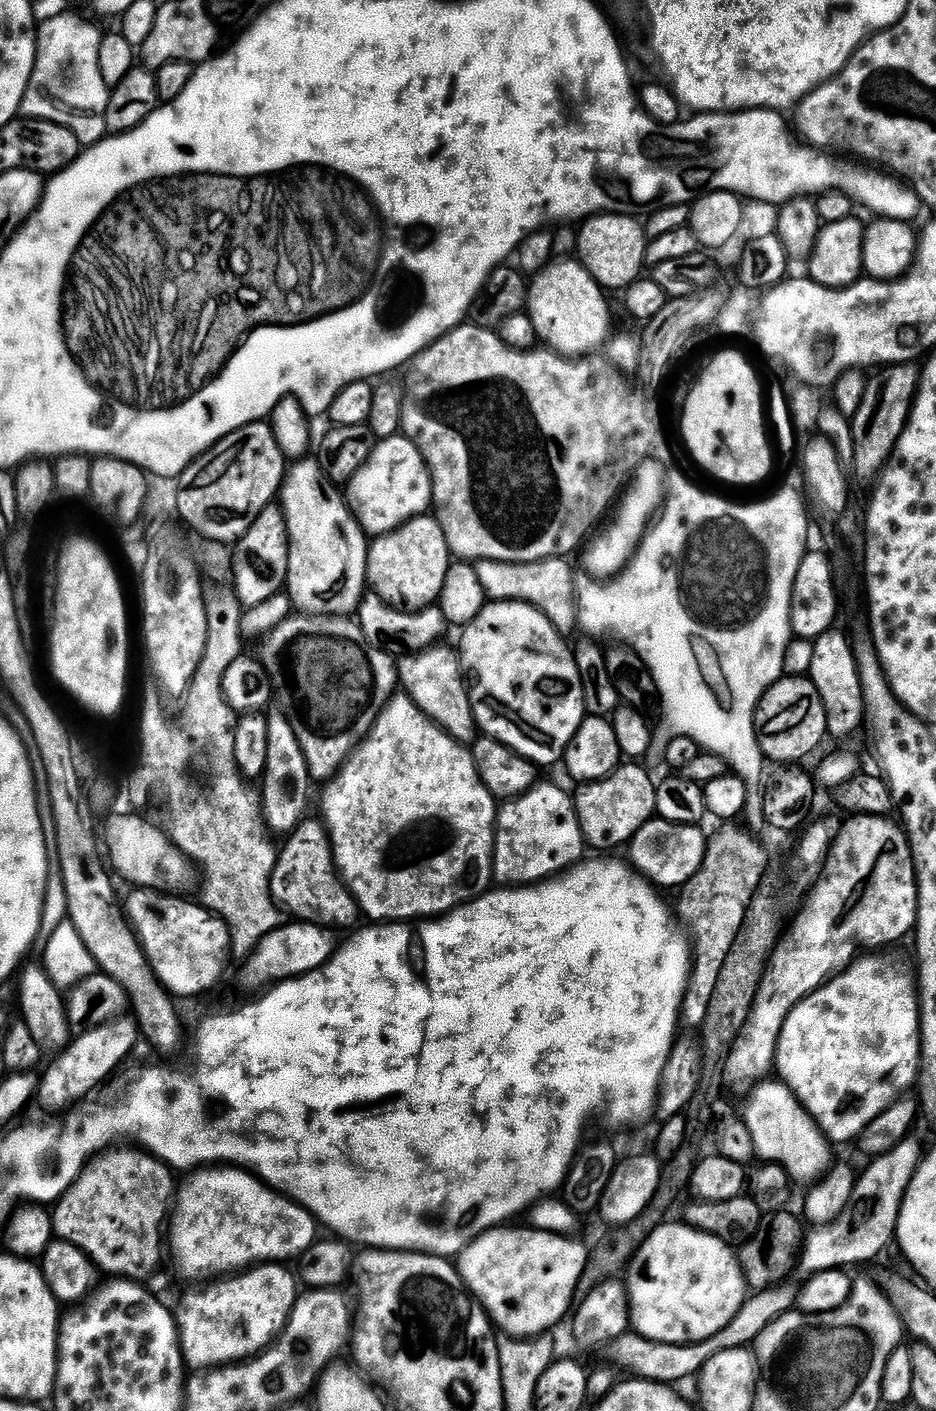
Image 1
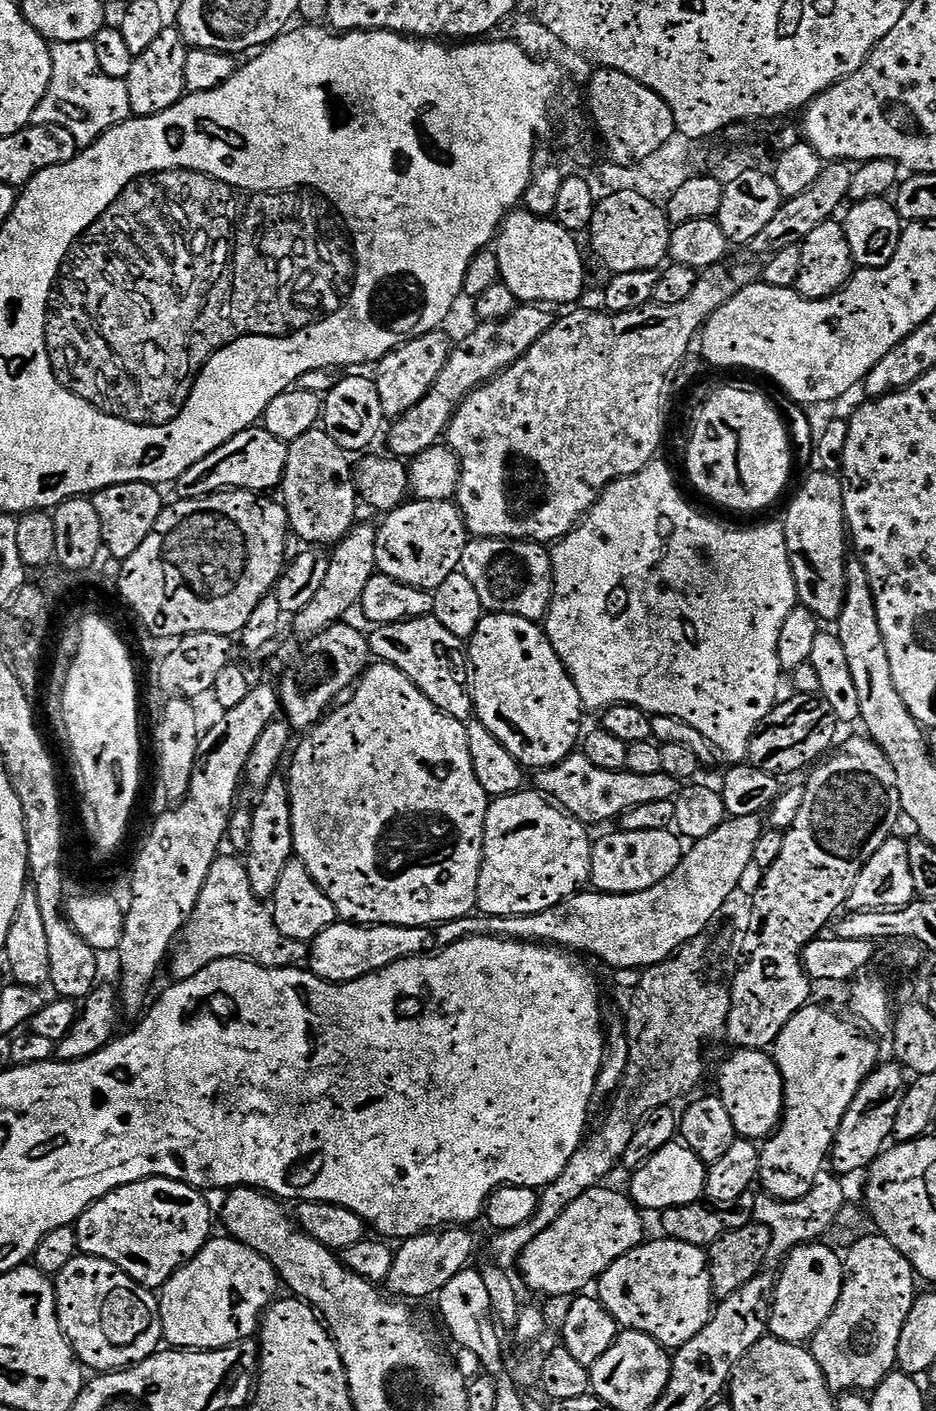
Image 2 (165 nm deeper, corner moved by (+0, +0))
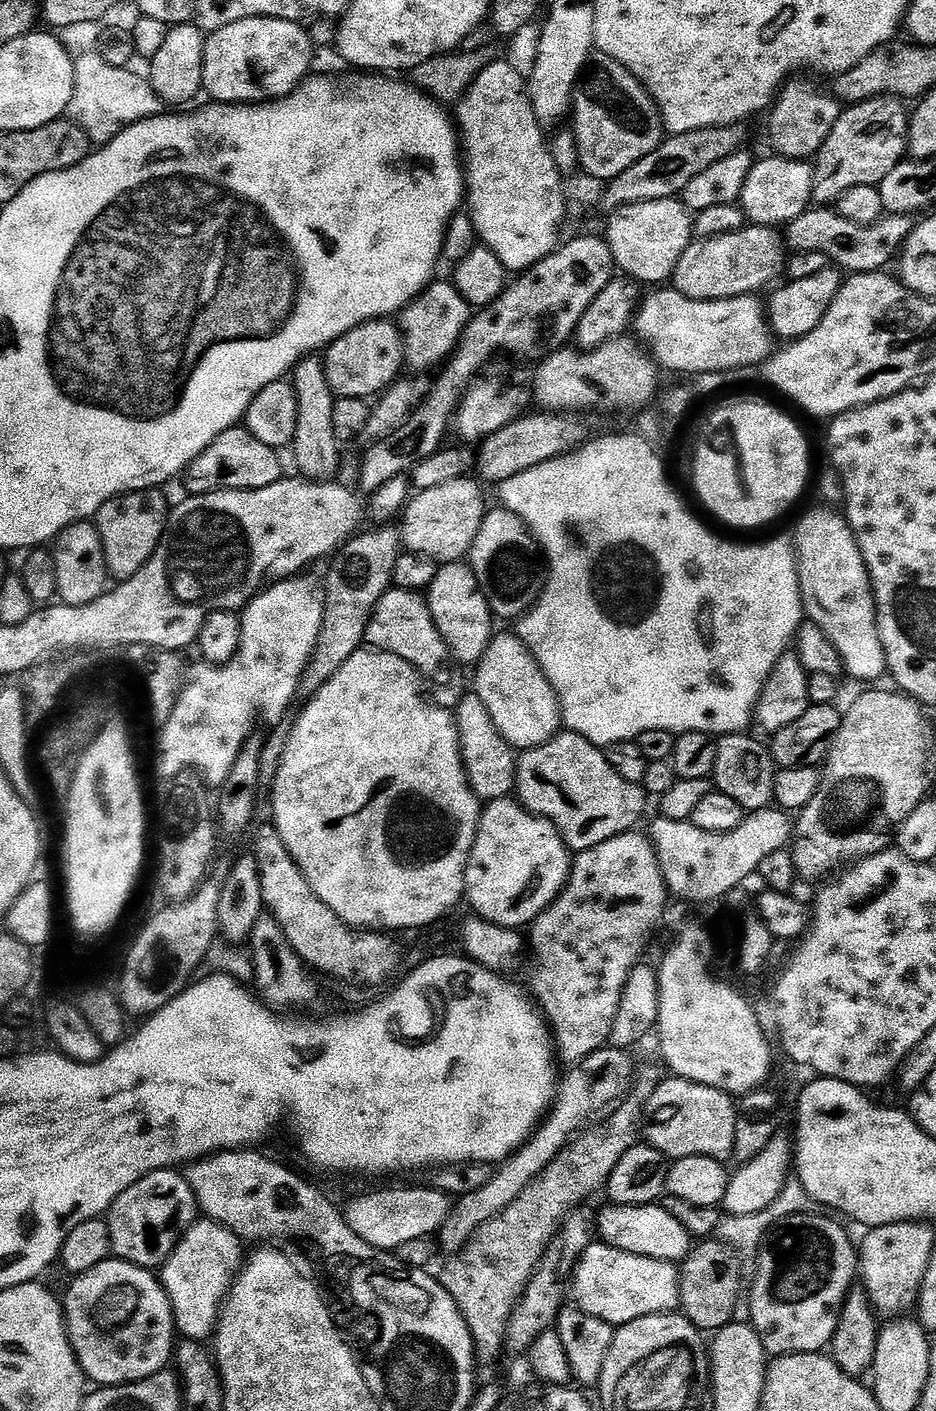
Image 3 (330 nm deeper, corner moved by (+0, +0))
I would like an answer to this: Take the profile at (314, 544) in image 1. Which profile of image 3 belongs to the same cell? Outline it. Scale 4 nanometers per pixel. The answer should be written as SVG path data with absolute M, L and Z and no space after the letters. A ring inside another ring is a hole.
M305 358L290 373L298 398L298 430L292 444L296 448L296 468L301 477L312 482L324 482L336 472L340 464L342 444L334 430L334 406L337 397L327 384L323 359Z

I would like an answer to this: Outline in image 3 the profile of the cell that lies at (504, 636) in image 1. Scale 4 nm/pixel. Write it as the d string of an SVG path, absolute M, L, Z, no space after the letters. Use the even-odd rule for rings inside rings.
M511 631L493 635L492 640L485 650L479 664L475 665L476 688L474 694L486 702L486 710L490 710L490 718L494 718L494 726L506 738L513 750L527 750L537 748L555 738L561 731L562 717L560 714L560 699L554 690L552 683L548 681L548 675L542 670L542 666L536 661L536 655L520 641L519 636Z

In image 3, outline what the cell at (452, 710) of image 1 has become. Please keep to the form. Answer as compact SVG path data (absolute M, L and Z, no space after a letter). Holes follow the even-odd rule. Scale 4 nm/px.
M395 586L378 602L368 623L367 643L373 649L389 652L402 658L416 669L419 679L432 687L430 699L439 708L456 709L466 694L464 672L450 646L442 638L434 618L430 614L427 599L418 592L404 592Z

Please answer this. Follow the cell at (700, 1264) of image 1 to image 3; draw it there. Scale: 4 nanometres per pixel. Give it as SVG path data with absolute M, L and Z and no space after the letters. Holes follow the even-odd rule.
M593 1242L581 1254L570 1277L570 1296L576 1299L575 1307L586 1314L619 1326L638 1318L675 1313L681 1307L680 1274L675 1263L635 1256L609 1244Z

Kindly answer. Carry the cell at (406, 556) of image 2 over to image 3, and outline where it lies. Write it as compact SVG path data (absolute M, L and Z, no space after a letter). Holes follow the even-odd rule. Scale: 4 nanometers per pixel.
M456 479L433 489L417 491L409 499L402 516L402 544L407 551L441 565L460 562L467 557L474 538L478 538L486 511L484 492L479 488L481 485L470 479Z

